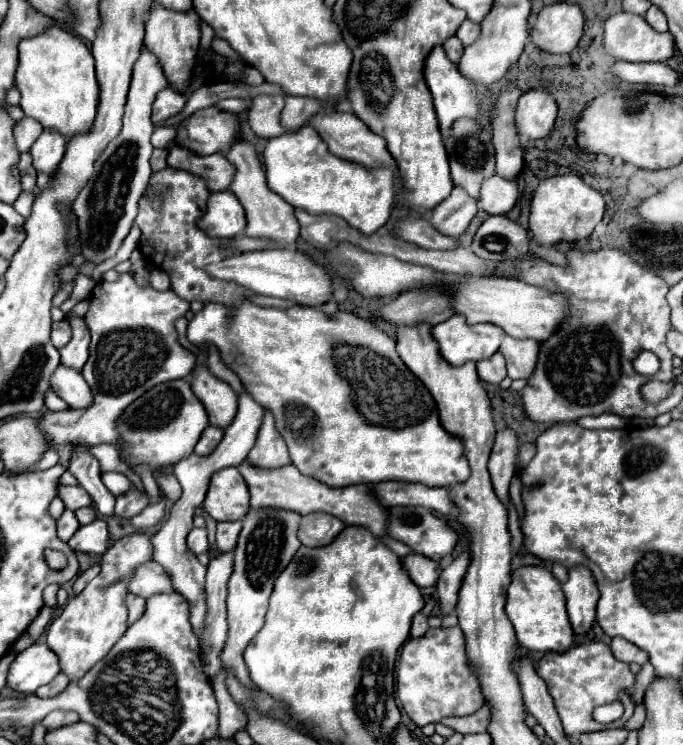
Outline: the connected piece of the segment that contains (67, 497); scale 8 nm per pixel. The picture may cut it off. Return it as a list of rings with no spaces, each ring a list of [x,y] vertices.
[[[60,486],[58,494],[60,494],[60,498],[62,498],[62,502],[68,510],[78,510],[78,508],[84,508],[84,506],[92,506],[92,498],[80,486]]]

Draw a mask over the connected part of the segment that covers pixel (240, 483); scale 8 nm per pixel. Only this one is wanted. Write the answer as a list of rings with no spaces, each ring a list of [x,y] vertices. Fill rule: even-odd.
[[[224,468],[216,472],[210,480],[210,488],[204,500],[204,510],[216,522],[234,522],[242,520],[250,506],[248,484],[238,468]]]

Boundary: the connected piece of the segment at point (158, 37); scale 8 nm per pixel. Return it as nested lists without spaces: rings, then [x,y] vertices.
[[[154,4],[154,8],[150,10],[148,22],[146,22],[146,38],[144,38],[144,46],[150,54],[154,54],[164,70],[164,76],[168,80],[168,84],[186,94],[192,86],[192,72],[194,72],[194,62],[198,56],[198,46],[200,46],[200,28],[198,28],[200,18],[196,16],[196,12],[172,12],[172,10],[164,10],[162,6]]]

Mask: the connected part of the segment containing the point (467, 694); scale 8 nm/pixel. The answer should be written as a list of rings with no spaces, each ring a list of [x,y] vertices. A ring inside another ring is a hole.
[[[458,626],[454,628],[436,628],[428,630],[420,638],[410,638],[404,642],[398,656],[398,672],[396,672],[396,696],[404,708],[404,712],[412,718],[420,728],[430,722],[440,722],[444,716],[468,716],[482,708],[484,694],[480,680],[474,668],[468,662],[466,654],[466,638]]]

